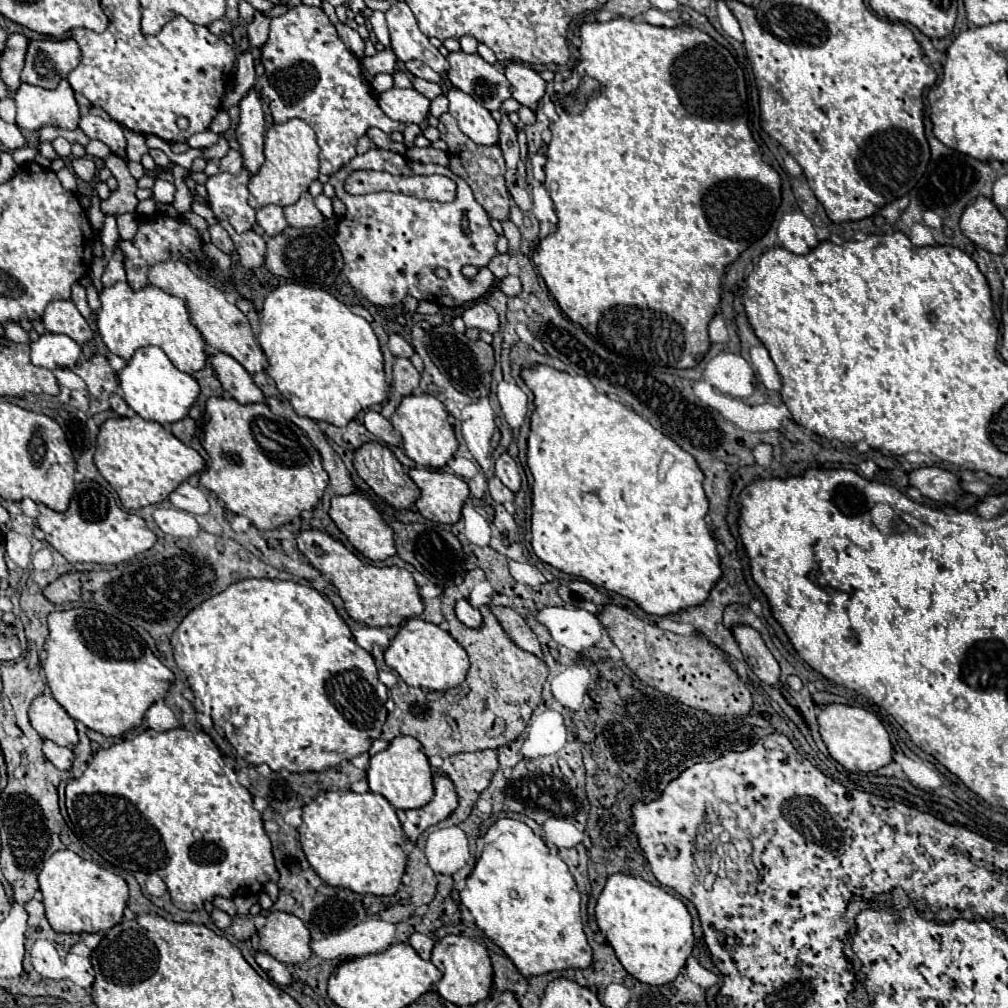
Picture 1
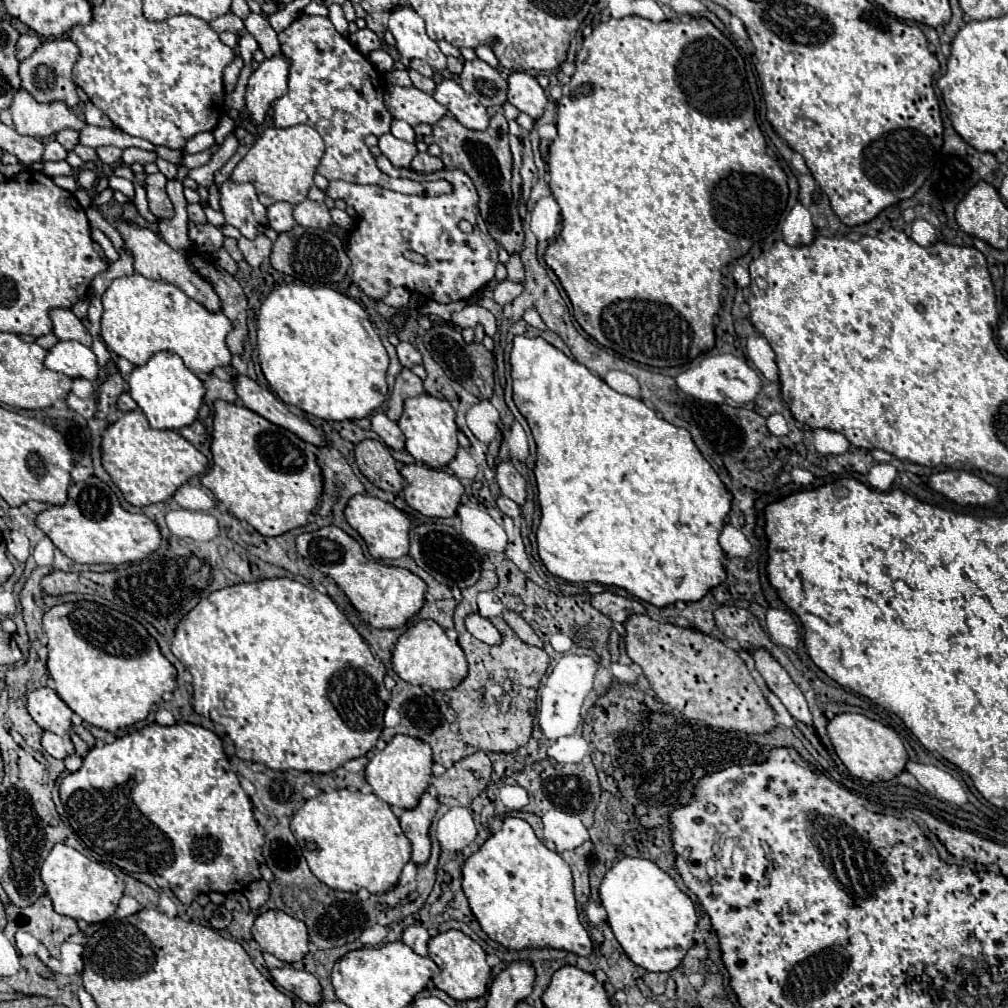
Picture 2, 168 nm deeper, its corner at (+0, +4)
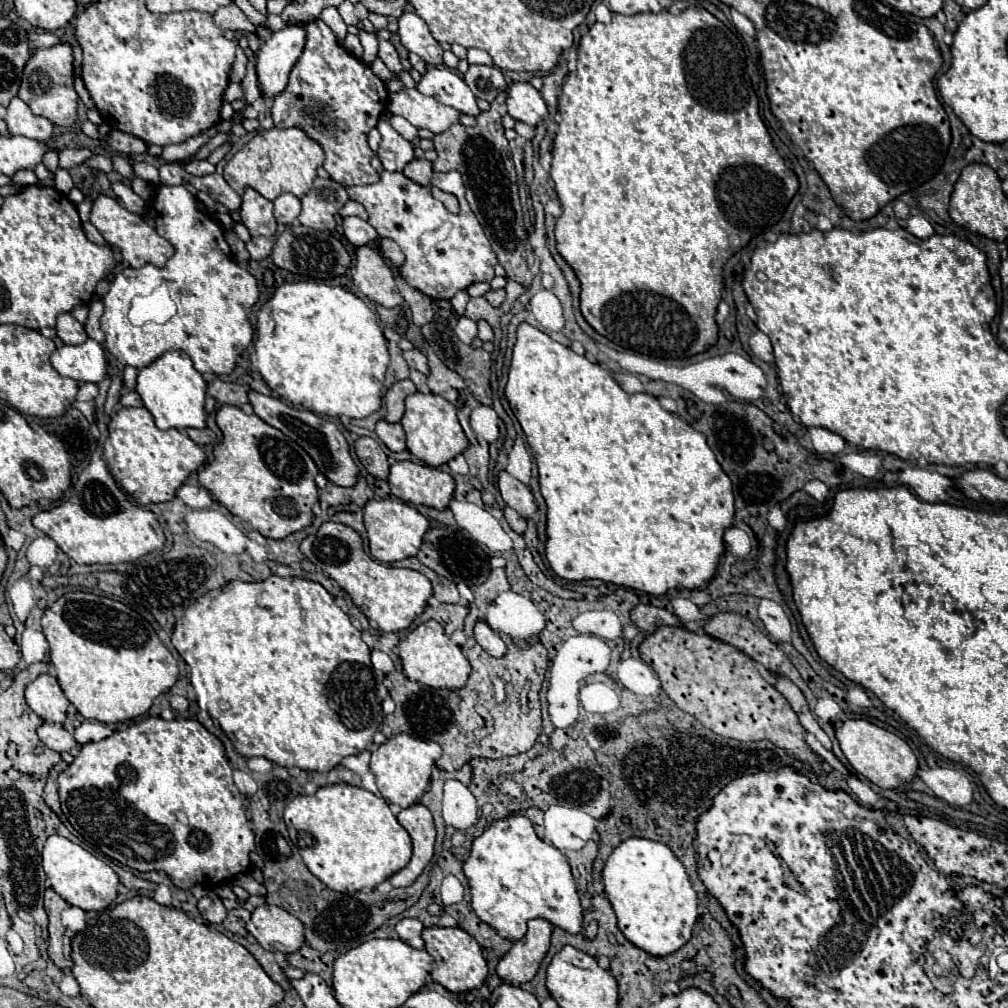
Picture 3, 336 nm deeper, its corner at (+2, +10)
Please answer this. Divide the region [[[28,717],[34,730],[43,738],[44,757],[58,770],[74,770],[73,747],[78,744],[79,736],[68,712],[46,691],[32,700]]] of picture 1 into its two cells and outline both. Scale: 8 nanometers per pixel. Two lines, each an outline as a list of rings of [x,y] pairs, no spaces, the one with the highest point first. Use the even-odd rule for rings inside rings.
[[[46,691],[32,700],[28,709],[30,724],[41,738],[58,746],[73,749],[78,744],[75,721],[68,712]]]
[[[43,739],[44,757],[49,760],[58,770],[71,771],[75,766],[75,754],[73,749],[58,746],[55,742]]]

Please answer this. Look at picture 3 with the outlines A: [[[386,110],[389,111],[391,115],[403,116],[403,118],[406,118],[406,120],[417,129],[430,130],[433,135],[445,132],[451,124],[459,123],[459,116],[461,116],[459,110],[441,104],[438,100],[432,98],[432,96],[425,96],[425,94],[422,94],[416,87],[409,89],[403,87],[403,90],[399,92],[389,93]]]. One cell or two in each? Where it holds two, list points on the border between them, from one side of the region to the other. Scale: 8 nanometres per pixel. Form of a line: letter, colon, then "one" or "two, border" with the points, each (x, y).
A: one

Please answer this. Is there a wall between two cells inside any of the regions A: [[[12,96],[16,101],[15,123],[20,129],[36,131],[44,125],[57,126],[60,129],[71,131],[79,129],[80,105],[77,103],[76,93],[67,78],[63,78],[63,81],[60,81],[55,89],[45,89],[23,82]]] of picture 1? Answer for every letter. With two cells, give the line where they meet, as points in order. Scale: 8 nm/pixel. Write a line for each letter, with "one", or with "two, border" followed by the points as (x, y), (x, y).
A: one

